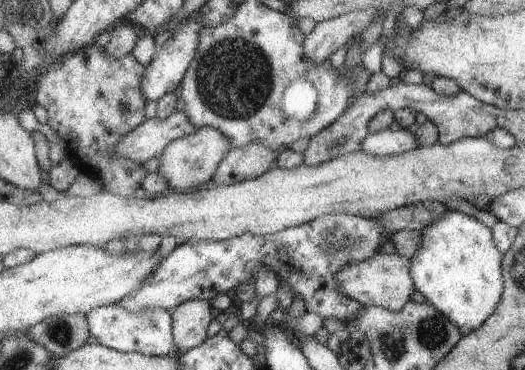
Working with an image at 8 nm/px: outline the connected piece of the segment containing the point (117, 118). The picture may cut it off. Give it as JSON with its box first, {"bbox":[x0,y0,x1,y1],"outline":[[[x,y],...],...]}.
{"bbox":[33,43,147,198],"outline":[[[91,43],[87,47],[67,55],[57,67],[39,75],[33,91],[35,104],[41,105],[46,111],[48,126],[66,144],[66,157],[69,157],[75,167],[82,170],[83,173],[96,179],[102,186],[101,191],[122,198],[134,197],[134,191],[139,189],[141,179],[147,173],[142,164],[116,156],[112,152],[121,136],[125,136],[145,119],[145,115],[143,115],[145,101],[143,101],[140,89],[143,72],[143,66],[130,53],[115,59],[95,46],[95,43]]]}

